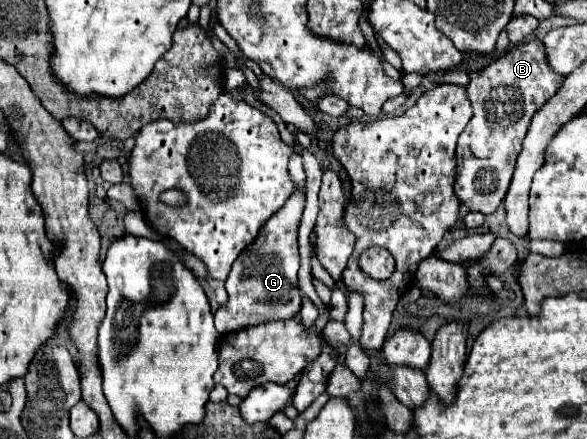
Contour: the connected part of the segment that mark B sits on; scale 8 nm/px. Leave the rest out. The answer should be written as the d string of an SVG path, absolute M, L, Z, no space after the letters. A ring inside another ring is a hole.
M540 39L520 43L502 53L480 71L470 71L468 97L474 107L474 117L460 133L456 147L456 183L458 199L470 209L480 213L494 213L502 203L516 157L522 149L524 133L534 113L560 89L564 77L550 69L546 47Z

